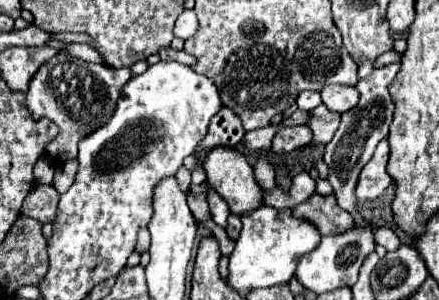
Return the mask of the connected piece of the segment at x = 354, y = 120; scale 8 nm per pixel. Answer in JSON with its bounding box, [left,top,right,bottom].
[324,64,398,224]

